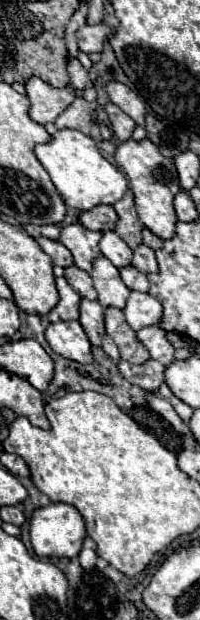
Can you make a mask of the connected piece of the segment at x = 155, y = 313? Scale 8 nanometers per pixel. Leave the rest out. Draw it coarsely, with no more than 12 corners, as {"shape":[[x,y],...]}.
{"shape":[[132,290],[124,316],[132,330],[160,322],[154,296]]}

